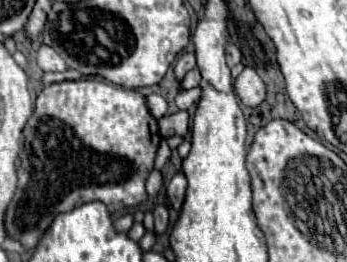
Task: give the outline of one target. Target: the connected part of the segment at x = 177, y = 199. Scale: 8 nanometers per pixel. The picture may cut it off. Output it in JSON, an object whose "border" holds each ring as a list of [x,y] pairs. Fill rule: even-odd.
{"border":[[[182,173],[174,175],[172,181],[170,181],[168,187],[166,187],[166,193],[168,193],[168,199],[170,199],[174,211],[180,211],[180,209],[182,209],[182,203],[184,203],[184,189],[186,189],[186,179],[184,179]]]}

